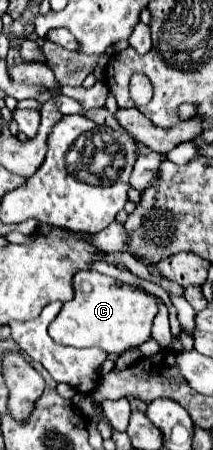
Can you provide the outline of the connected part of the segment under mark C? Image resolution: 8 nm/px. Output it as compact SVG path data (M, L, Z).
M78 271L74 275L74 299L64 303L58 317L50 323L48 333L60 345L100 347L106 353L122 353L150 339L150 327L158 313L154 297L116 283L98 271Z

